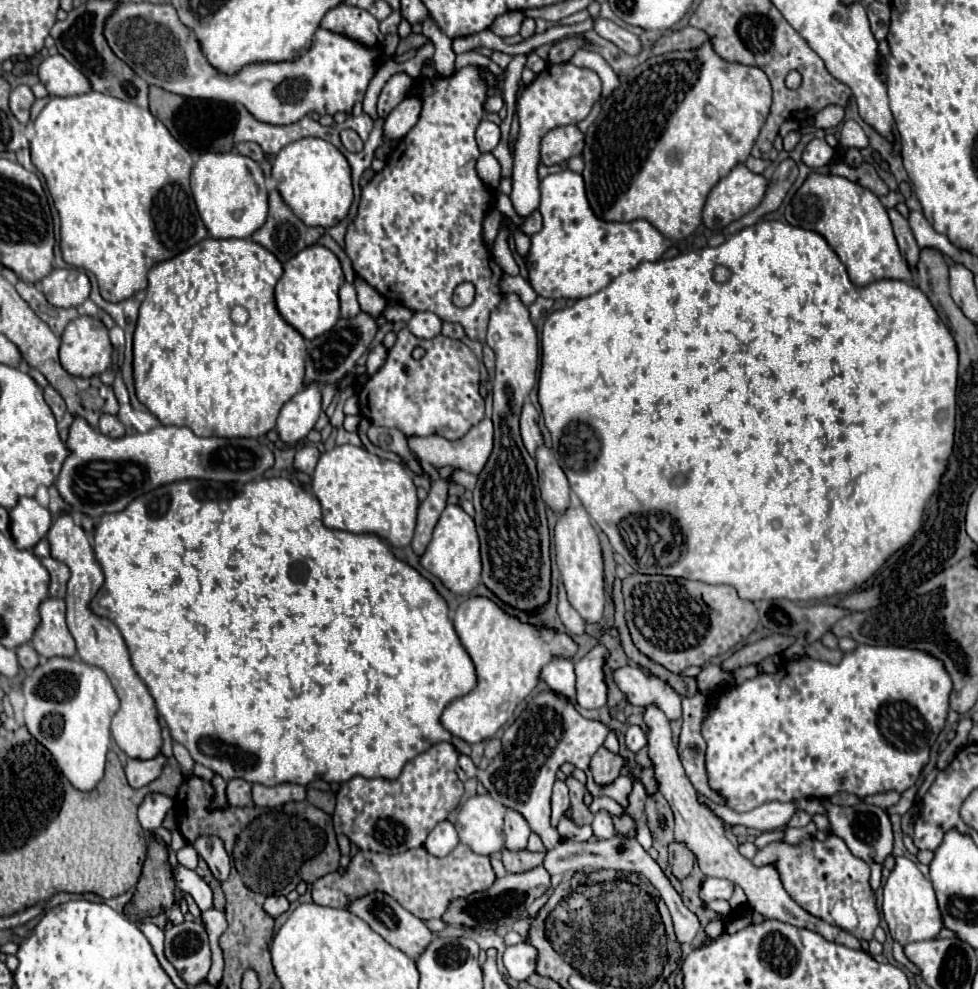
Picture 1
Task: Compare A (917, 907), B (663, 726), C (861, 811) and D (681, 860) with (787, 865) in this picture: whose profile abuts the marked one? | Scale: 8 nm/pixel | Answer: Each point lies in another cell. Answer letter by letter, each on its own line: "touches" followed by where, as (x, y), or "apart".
A: touches (880, 914)
B: touches (799, 904)
C: touches (851, 851)
D: apart

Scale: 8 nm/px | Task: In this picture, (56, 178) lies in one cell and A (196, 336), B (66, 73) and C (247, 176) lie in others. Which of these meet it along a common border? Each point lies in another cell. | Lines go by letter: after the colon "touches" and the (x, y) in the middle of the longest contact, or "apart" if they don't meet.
A: touches (171, 257)
B: touches (71, 95)
C: touches (194, 201)

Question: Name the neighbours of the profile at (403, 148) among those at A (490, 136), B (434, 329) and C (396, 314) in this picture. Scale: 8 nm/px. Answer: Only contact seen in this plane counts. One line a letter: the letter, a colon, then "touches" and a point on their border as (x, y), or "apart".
A: touches (475, 138)
B: touches (431, 311)
C: touches (406, 307)

